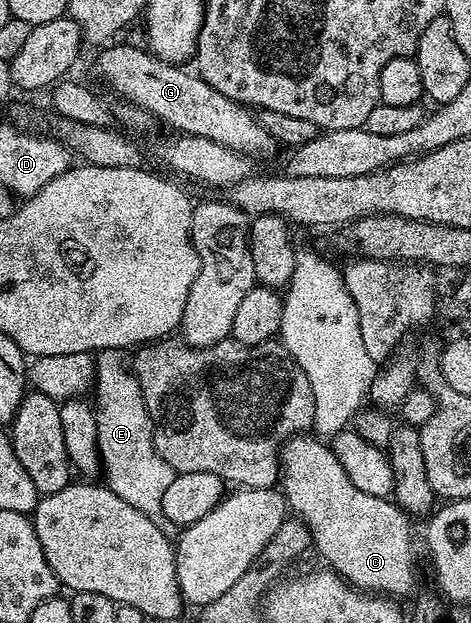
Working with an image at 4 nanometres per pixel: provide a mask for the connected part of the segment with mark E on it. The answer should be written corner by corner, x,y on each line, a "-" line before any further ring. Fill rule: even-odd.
119,348
103,349
95,357
94,407
98,422
98,450
106,487
118,494
122,502
130,502
134,510
142,510
156,523
158,530
169,538
175,537
178,526
162,514
162,496
170,486
174,471
155,450
153,419
149,414
139,380
130,370
129,361

